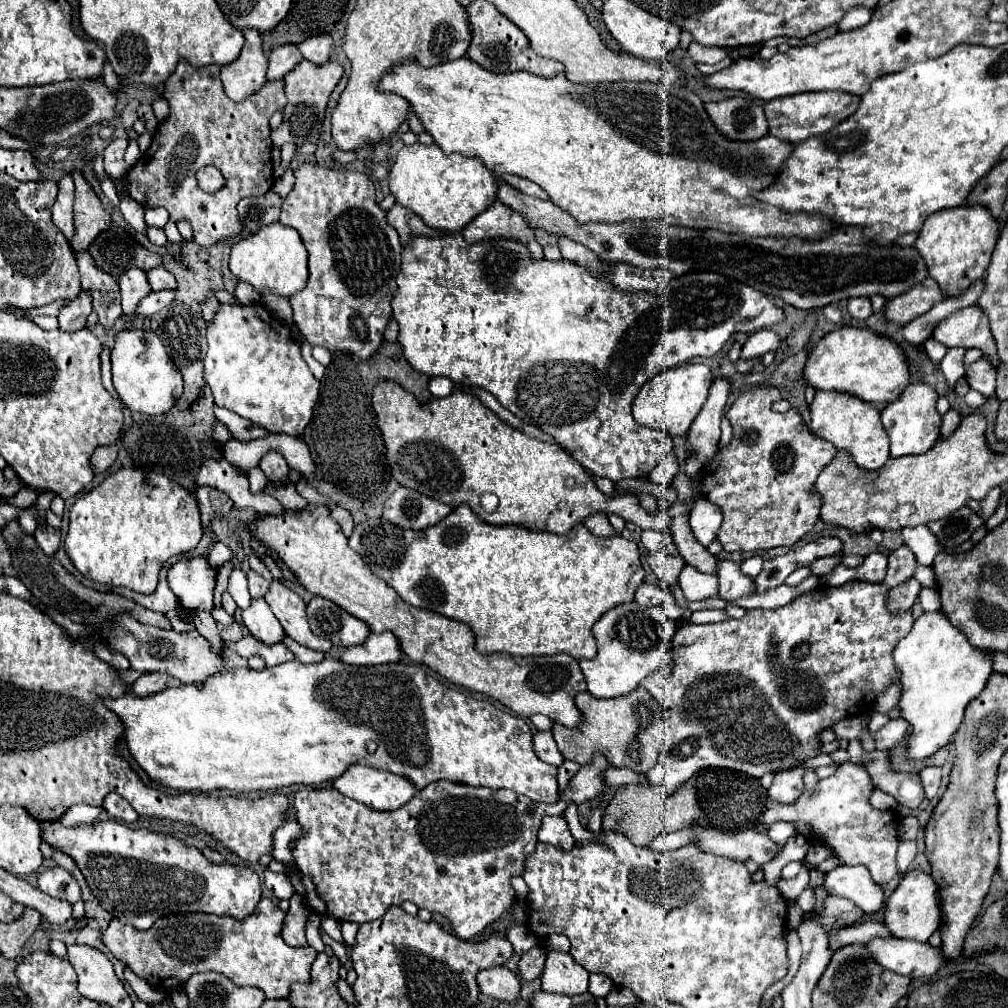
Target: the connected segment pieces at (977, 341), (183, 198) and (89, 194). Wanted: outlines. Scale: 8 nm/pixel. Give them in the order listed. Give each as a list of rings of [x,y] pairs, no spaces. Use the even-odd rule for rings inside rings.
[[[978,305],[960,309],[948,319],[940,321],[932,337],[946,347],[964,347],[964,349],[978,347],[986,357],[990,357],[994,367],[998,365],[996,345],[990,333],[988,315],[984,315],[984,311]]]
[[[180,61],[176,71],[168,77],[164,85],[164,99],[170,105],[170,115],[166,121],[162,121],[156,127],[156,133],[152,137],[150,149],[138,159],[134,167],[128,171],[128,183],[130,183],[130,195],[144,207],[166,207],[172,221],[186,219],[192,225],[194,241],[200,247],[210,247],[216,241],[236,237],[242,231],[242,223],[238,219],[236,205],[240,199],[250,195],[266,195],[274,185],[274,173],[272,173],[272,139],[270,139],[270,127],[268,121],[276,111],[282,111],[286,105],[286,93],[284,93],[284,81],[266,81],[256,93],[248,95],[244,101],[236,103],[230,97],[226,97],[222,81],[220,81],[220,67],[218,65],[204,65],[194,67],[188,61]],[[214,165],[222,171],[226,179],[226,187],[218,193],[204,193],[196,183],[196,171],[200,167]]]
[[[78,169],[72,173],[72,177],[76,183],[76,203],[74,203],[74,231],[76,231],[76,235],[72,237],[70,245],[74,251],[82,251],[96,239],[98,233],[102,233],[104,229],[108,229],[112,225],[112,219],[110,219],[110,213],[104,209],[100,197],[96,195],[96,191],[92,189],[92,185],[82,177],[82,173]]]

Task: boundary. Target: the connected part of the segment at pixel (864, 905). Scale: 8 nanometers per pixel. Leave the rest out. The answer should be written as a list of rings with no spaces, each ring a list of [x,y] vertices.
[[[836,867],[826,873],[824,887],[828,895],[854,901],[866,915],[874,915],[884,907],[884,891],[864,867]]]

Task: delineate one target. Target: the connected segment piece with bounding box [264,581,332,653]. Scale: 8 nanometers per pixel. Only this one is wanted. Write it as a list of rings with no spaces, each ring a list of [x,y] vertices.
[[[274,581],[268,593],[264,595],[264,599],[270,605],[272,613],[276,615],[276,619],[280,621],[280,625],[284,627],[288,637],[292,637],[300,645],[306,645],[310,649],[318,649],[324,653],[332,649],[330,641],[322,641],[312,633],[308,617],[306,617],[306,603],[302,601],[298,593],[294,593],[280,581]]]

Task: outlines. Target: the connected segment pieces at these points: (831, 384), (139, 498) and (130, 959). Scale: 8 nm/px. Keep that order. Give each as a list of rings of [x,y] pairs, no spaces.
[[[840,327],[832,333],[826,333],[808,353],[808,361],[804,365],[804,381],[814,389],[846,391],[870,403],[892,403],[910,383],[910,363],[904,351],[890,337],[870,331],[870,327]]]
[[[120,469],[106,477],[98,487],[80,497],[70,509],[70,529],[64,541],[66,553],[74,567],[90,581],[102,585],[126,587],[138,593],[154,593],[158,585],[158,573],[164,561],[176,553],[194,549],[202,539],[202,523],[198,503],[192,491],[176,485],[176,481],[158,475],[144,473],[140,469]]]
[[[254,911],[244,921],[208,913],[186,913],[160,917],[148,931],[140,931],[114,917],[102,933],[102,941],[116,959],[158,989],[178,989],[192,973],[216,971],[240,987],[260,987],[268,999],[284,999],[290,997],[294,983],[312,983],[310,965],[316,959],[316,951],[312,947],[286,945],[280,935],[282,921],[282,911]]]

